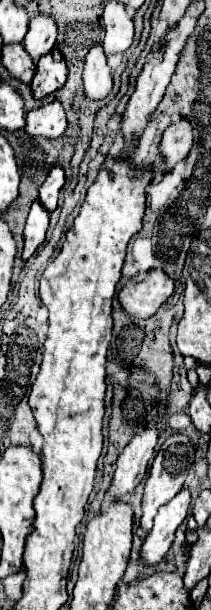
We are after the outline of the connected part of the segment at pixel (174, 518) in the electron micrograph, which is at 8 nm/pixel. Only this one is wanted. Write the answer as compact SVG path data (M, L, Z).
M180 491L172 501L168 501L158 511L158 515L154 517L154 527L144 537L142 547L140 547L142 565L154 567L166 557L166 553L174 541L174 533L176 533L178 525L188 515L188 507L190 507L190 493Z

